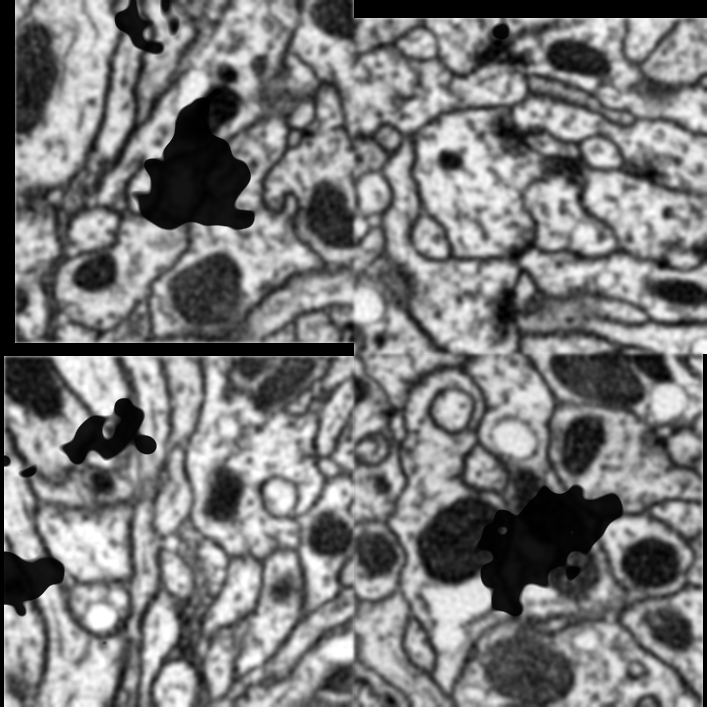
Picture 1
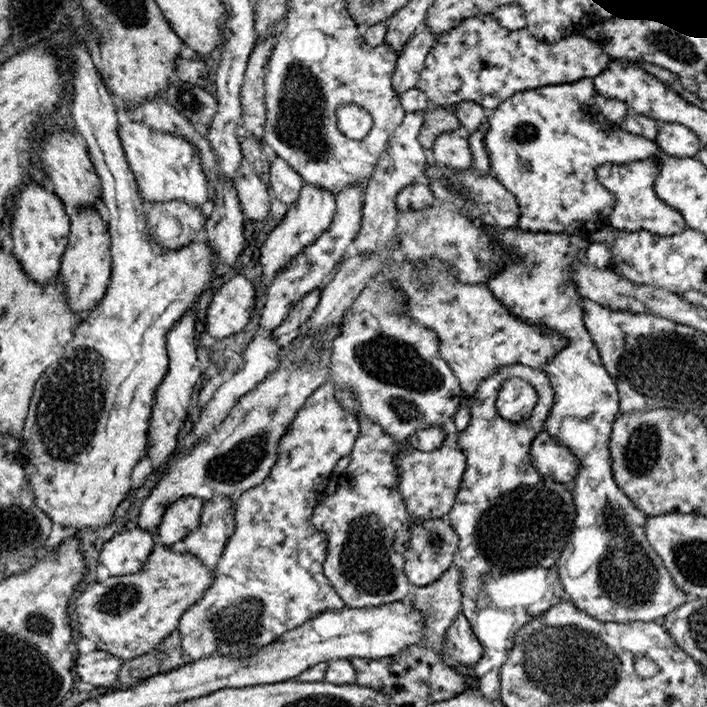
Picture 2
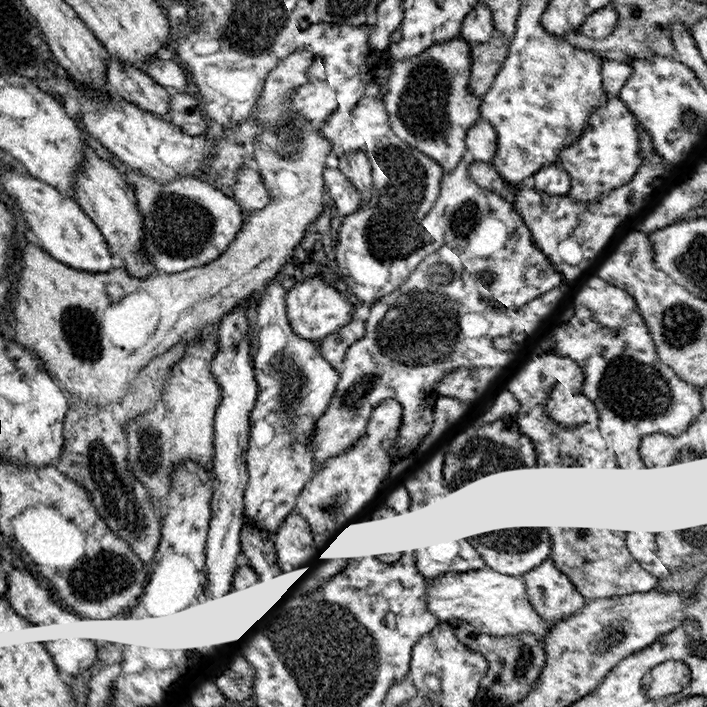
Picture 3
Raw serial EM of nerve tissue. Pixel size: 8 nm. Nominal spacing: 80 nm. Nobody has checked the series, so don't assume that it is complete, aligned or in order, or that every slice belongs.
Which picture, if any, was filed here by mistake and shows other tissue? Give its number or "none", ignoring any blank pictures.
none

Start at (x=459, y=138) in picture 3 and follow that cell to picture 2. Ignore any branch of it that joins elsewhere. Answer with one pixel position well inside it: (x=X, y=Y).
(x=406, y=161)

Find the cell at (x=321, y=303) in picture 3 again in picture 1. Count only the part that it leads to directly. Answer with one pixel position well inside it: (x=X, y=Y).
(x=176, y=691)

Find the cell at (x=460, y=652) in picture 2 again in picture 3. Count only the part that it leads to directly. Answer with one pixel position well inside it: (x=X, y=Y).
(x=552, y=594)

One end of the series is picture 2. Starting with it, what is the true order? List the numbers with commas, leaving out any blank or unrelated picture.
2, 1, 3

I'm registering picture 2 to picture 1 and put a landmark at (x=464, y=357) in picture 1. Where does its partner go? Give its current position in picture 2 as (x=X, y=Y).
(x=535, y=348)

